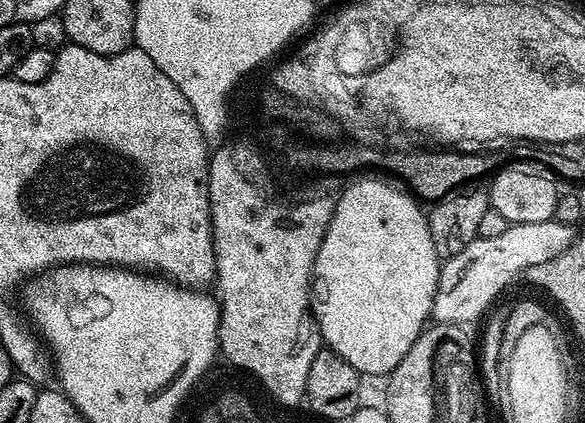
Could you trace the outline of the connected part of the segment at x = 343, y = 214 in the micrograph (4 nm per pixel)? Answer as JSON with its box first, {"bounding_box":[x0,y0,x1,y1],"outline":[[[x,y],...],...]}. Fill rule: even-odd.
{"bounding_box":[311,179,441,377],"outline":[[[357,179],[341,196],[336,196],[333,216],[329,222],[327,233],[319,245],[319,253],[315,257],[315,265],[313,266],[311,310],[314,319],[317,320],[317,330],[321,333],[324,346],[330,351],[339,353],[339,357],[343,357],[343,361],[347,361],[347,365],[355,368],[362,377],[369,377],[369,375],[388,376],[399,365],[399,361],[403,361],[403,357],[407,357],[411,345],[415,345],[415,341],[430,322],[433,302],[435,301],[435,289],[441,272],[441,263],[435,249],[435,241],[431,241],[431,229],[422,204],[408,190],[402,189],[400,186],[397,187],[392,187],[391,184],[384,183],[381,179]]]}

